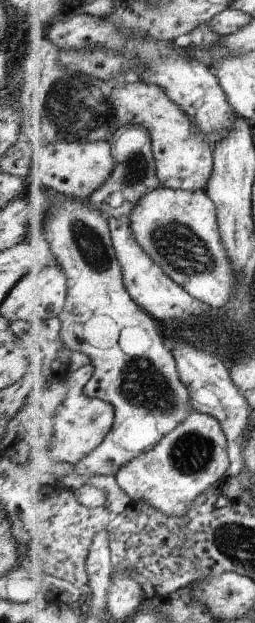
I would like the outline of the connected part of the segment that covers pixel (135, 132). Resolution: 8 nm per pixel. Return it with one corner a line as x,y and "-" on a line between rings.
138,124
121,126
113,134
110,141
112,143
113,162
115,162
111,178
99,190
95,190
89,196
88,201
95,208
99,208
107,218
112,219
129,216
143,196
153,192
155,188
160,188
160,180
154,157
152,134
148,128

